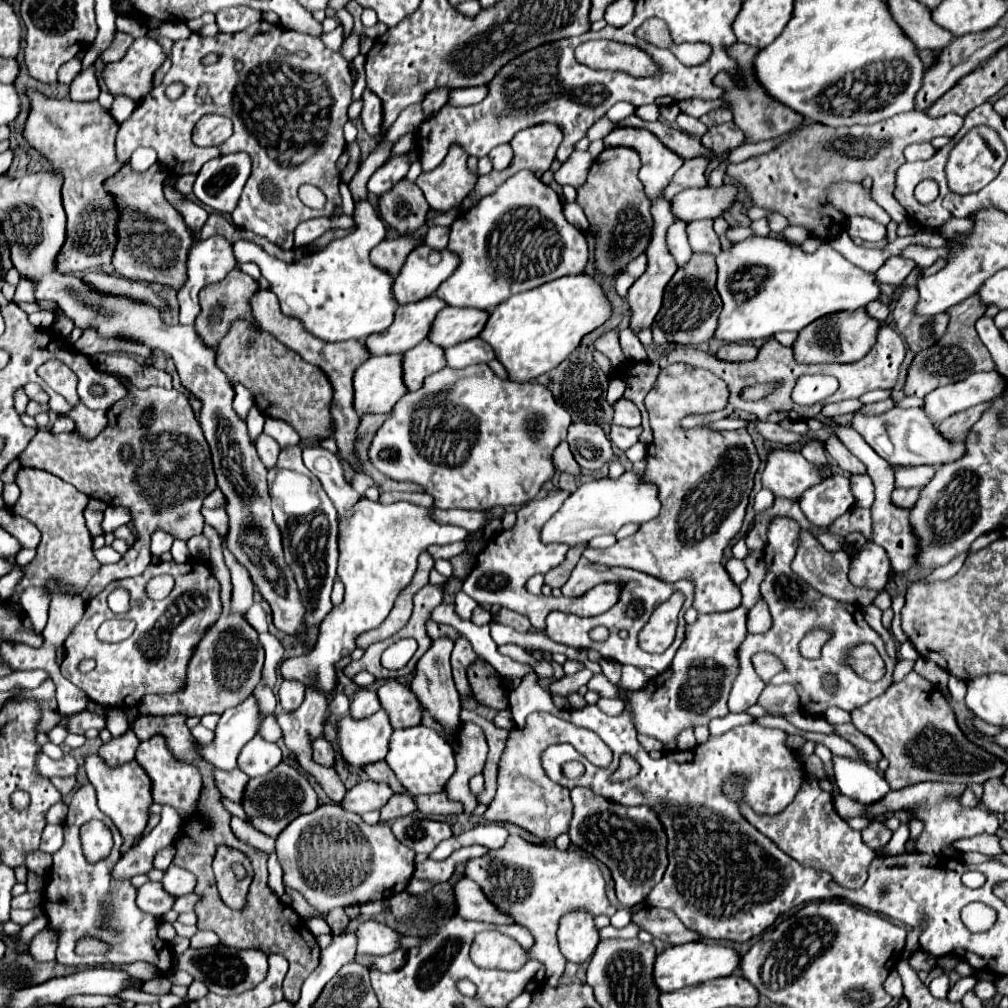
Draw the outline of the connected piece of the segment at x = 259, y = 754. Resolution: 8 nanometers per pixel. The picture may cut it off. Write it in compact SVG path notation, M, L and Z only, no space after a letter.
M256 734L256 738L252 738L238 756L238 768L246 772L250 778L268 774L280 762L282 762L282 750L276 744L262 740L260 734Z

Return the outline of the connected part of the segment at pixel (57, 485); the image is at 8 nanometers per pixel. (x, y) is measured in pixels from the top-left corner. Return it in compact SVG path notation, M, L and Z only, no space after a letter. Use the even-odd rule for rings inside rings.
M22 468L16 476L16 484L22 494L14 504L14 514L30 520L40 530L42 538L36 548L36 558L22 568L24 576L6 600L8 606L18 606L20 596L28 586L44 586L50 592L82 594L86 582L90 582L90 578L100 570L100 562L92 550L92 536L82 516L82 504L88 502L88 496L68 482L58 480L58 476L34 468ZM50 584L56 584L56 588L50 588Z

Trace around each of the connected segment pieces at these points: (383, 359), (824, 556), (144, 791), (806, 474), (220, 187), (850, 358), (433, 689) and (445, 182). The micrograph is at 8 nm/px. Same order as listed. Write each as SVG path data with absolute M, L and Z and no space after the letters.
M402 354L372 356L354 374L354 410L360 416L368 412L390 412L406 392L406 384L402 382Z
M800 530L798 540L800 540L800 544L798 544L796 558L792 560L792 570L794 570L802 580L806 580L810 586L814 586L814 590L818 590L818 592L824 594L824 596L830 596L830 598L836 598L836 600L842 600L842 602L850 602L850 604L860 604L860 606L872 604L876 592L874 592L874 590L866 590L866 588L856 588L856 586L848 580L848 566L850 566L850 560L848 560L848 554L846 554L844 550L826 552L826 550L820 546L820 542L810 534L810 530Z
M98 754L86 756L84 762L86 774L90 778L90 782L94 784L96 792L98 792L98 806L104 814L108 814L112 818L112 822L116 824L116 828L120 830L124 842L120 848L121 854L125 854L130 850L130 846L134 846L134 842L138 838L142 838L146 824L148 824L148 816L150 816L150 806L152 806L152 794L150 794L150 776L142 770L142 766L138 766L138 762L128 762L124 766L118 768L108 768L106 764L100 764Z
M774 450L768 456L768 464L762 474L764 488L774 496L798 500L804 490L822 482L818 468L810 464L800 452Z
M246 152L218 156L202 166L194 182L196 198L218 214L230 214L252 174L252 162Z
M858 308L856 312L842 312L842 314L830 314L824 316L804 330L800 330L798 340L792 344L794 356L802 364L824 364L824 362L836 362L836 364L850 364L862 360L874 346L876 336L880 330L880 322L870 318L864 308Z
M446 636L438 638L432 642L432 646L426 650L426 654L418 660L416 670L414 670L414 678L410 682L410 688L416 692L418 700L426 706L426 710L430 712L430 716L434 716L440 726L444 726L446 736L458 736L460 726L464 724L460 718L460 694L452 682L452 672L450 672L450 652L454 648L454 642Z
M452 146L438 168L418 176L416 184L424 192L432 210L450 210L452 206L462 204L462 200L474 190L478 176L466 168L466 158L464 150Z

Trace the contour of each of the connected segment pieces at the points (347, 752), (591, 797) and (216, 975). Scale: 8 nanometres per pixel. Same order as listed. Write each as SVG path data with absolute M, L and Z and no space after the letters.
M380 710L362 720L354 720L352 716L342 718L338 722L338 734L338 746L344 760L352 766L366 766L386 758L392 726L388 714Z
M584 786L572 788L570 796L574 804L574 818L568 832L572 844L610 868L616 882L616 896L622 906L632 908L642 904L648 892L662 880L668 866L668 842L662 822L658 822L658 816L650 806L622 806L586 790Z
M216 946L216 948L188 948L184 954L176 956L176 968L188 972L192 978L202 980L208 984L210 992L220 996L230 994L242 994L246 990L252 990L258 986L266 974L268 974L268 956L260 950L236 950L228 946Z

